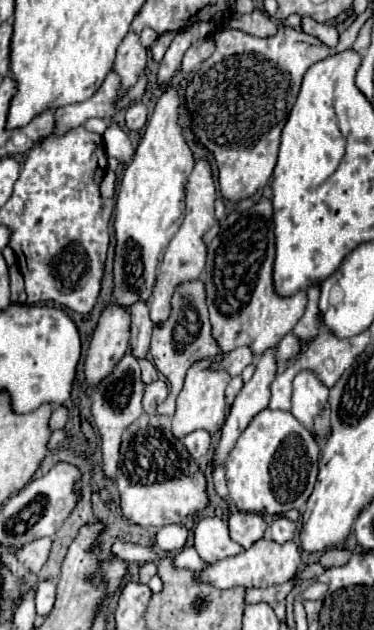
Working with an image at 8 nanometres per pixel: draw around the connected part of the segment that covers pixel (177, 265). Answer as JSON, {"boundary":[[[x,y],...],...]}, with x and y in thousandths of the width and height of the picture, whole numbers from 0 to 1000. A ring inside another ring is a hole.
{"boundary":[[[551,252],[524,256],[513,278],[503,281],[497,294],[497,344],[465,379],[455,383],[449,395],[439,398],[439,411],[428,417],[428,437],[412,452],[406,481],[401,484],[401,506],[417,519],[428,519],[455,503],[455,475],[465,468],[465,459],[492,446],[524,446],[535,443],[551,417],[551,386],[545,370],[578,354],[572,346],[572,322],[578,316],[578,297],[561,271],[561,259]]]}

